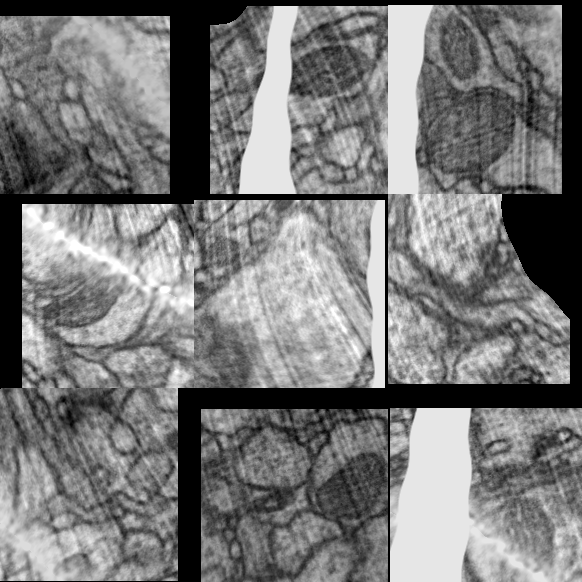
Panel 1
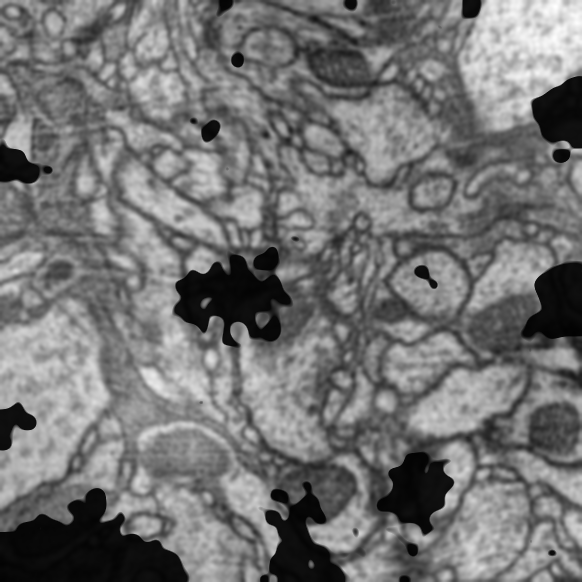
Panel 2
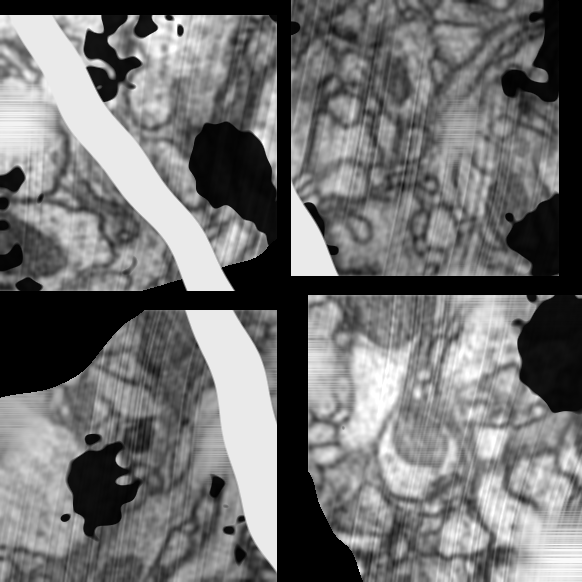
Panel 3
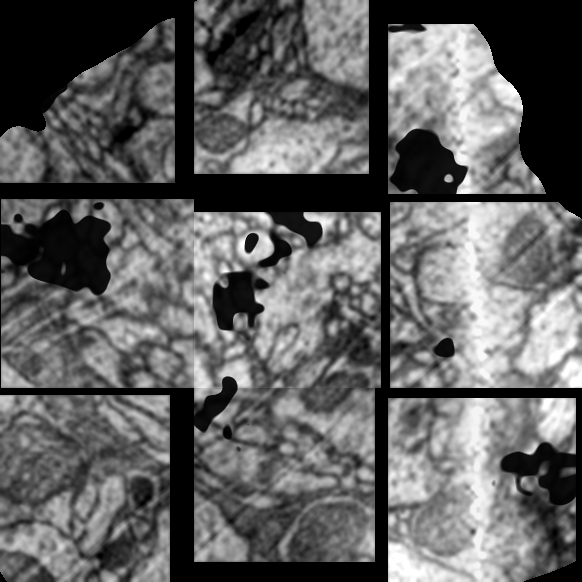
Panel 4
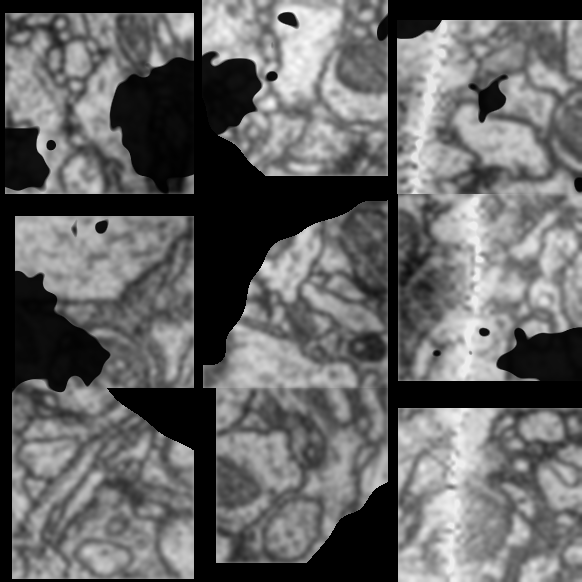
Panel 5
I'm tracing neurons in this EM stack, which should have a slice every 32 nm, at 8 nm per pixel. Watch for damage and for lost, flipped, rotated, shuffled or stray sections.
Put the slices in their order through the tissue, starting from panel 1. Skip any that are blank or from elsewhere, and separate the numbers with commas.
1, 3, 5, 4, 2

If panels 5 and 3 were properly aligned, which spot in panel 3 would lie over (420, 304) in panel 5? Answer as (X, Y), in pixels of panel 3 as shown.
(188, 388)

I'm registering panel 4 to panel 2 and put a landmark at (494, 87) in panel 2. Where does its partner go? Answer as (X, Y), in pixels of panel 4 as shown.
(356, 62)

